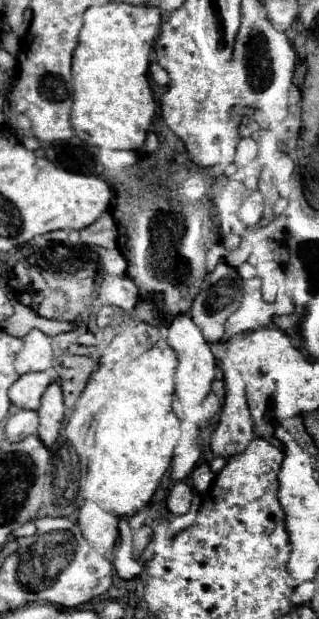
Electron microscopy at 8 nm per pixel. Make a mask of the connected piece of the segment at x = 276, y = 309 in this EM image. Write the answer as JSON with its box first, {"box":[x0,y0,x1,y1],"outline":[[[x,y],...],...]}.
{"box":[221,277,293,341],"outline":[[[257,277],[247,279],[243,283],[241,305],[227,319],[225,337],[221,341],[229,341],[237,333],[269,325],[273,315],[287,315],[291,311],[293,311],[293,305],[291,305],[291,299],[287,295],[279,293],[279,297],[273,303],[267,303],[261,299],[261,281]]]}

